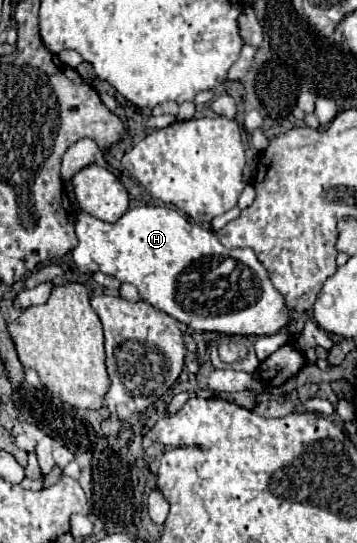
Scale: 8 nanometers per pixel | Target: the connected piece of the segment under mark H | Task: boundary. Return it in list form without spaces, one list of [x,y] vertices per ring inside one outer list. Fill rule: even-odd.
[[[141,205],[129,209],[117,223],[105,223],[91,217],[89,213],[81,213],[75,223],[75,233],[79,237],[79,245],[73,249],[73,261],[79,273],[93,275],[97,271],[103,271],[123,283],[135,285],[143,301],[171,315],[179,323],[185,323],[193,331],[217,331],[227,335],[275,335],[289,325],[289,309],[285,305],[285,299],[271,285],[269,275],[255,253],[251,249],[225,249],[211,229],[193,223],[177,209]],[[211,259],[233,259],[235,269],[227,275],[205,281],[205,273],[207,269],[211,269]]]

